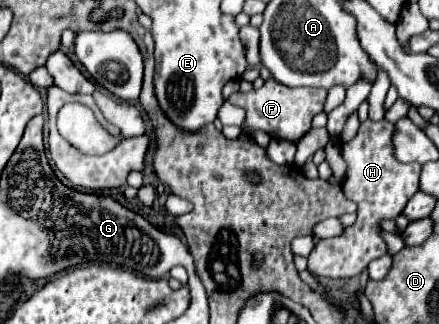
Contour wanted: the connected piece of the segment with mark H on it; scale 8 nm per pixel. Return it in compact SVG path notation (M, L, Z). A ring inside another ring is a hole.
M365 121L361 123L357 135L341 145L341 155L347 163L343 177L343 193L347 199L359 205L357 221L351 227L345 227L341 235L331 239L321 239L319 245L309 255L307 269L321 277L341 279L359 275L373 259L387 253L387 243L381 237L381 221L397 219L403 213L407 201L413 193L419 191L419 173L421 165L409 163L403 165L391 155L391 135L395 127L389 121Z

